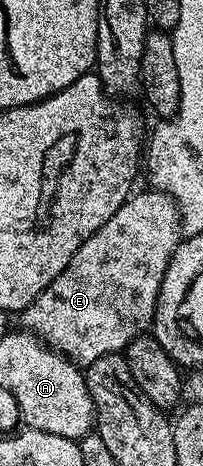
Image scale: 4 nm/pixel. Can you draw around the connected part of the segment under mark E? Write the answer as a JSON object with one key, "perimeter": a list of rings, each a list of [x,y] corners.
{"perimeter":[[[134,192],[128,201],[75,251],[71,263],[38,295],[26,309],[21,310],[20,328],[50,345],[57,353],[69,358],[78,367],[87,367],[103,355],[121,353],[136,337],[152,326],[161,294],[163,275],[167,271],[173,252],[183,240],[181,213],[168,193]]]}

